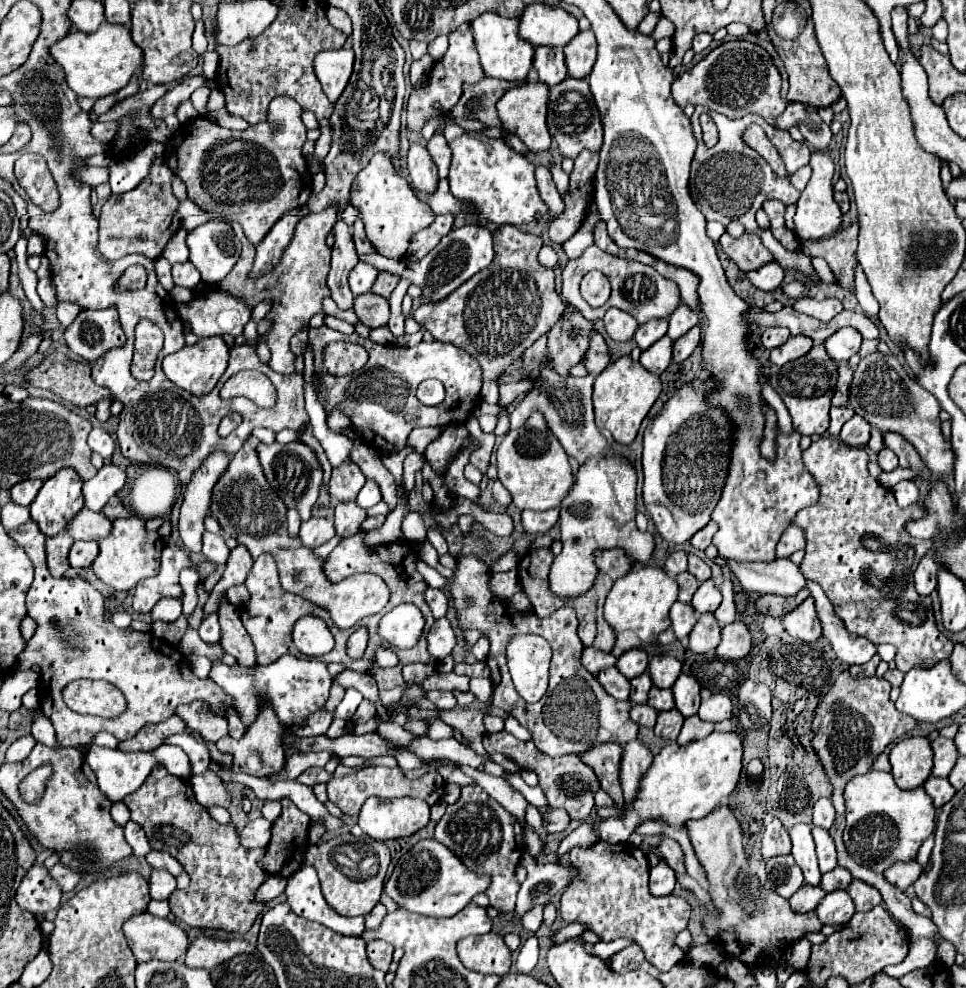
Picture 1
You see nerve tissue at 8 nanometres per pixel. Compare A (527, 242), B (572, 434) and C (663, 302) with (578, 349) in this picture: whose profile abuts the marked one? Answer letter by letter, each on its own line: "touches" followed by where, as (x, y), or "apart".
A: touches (558, 320)
B: touches (550, 358)
C: touches (579, 312)

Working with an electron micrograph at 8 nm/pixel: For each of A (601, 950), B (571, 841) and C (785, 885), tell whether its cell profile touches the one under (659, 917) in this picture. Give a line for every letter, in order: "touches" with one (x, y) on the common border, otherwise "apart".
A: touches (616, 938)
B: touches (584, 848)
C: apart

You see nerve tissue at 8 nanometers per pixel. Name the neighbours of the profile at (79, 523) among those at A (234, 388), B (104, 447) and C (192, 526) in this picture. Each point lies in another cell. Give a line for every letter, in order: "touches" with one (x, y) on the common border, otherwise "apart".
A: apart
B: apart
C: apart

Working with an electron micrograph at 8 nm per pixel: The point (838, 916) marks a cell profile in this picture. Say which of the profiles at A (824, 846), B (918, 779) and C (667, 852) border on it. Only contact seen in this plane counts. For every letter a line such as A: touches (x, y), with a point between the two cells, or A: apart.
A: apart
B: apart
C: apart

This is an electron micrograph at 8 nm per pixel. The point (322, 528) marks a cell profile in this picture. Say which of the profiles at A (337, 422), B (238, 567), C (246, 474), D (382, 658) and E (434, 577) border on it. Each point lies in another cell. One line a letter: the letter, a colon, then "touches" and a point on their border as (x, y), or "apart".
A: apart
B: apart
C: touches (303, 544)
D: apart
E: apart

